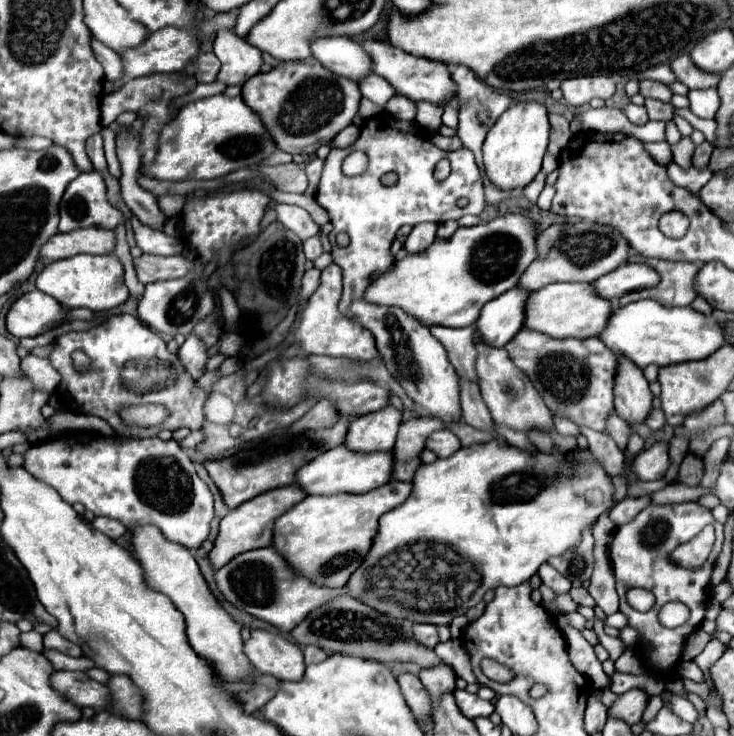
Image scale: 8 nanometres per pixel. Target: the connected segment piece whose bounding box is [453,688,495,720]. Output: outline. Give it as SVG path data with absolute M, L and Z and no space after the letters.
M457 688L453 692L453 696L455 696L455 702L457 702L461 714L471 718L471 720L479 718L479 716L491 716L495 712L495 706L491 702L481 700L477 694L473 694L469 690L459 690Z

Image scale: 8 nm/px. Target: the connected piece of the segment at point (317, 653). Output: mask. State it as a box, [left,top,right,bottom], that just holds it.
[305,646,327,664]

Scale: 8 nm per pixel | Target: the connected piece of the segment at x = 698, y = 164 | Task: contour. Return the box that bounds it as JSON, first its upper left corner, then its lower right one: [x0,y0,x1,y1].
[691,142,713,168]

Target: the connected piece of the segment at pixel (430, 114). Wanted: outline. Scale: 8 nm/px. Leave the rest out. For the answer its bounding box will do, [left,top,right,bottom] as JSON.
[415,102,443,132]

